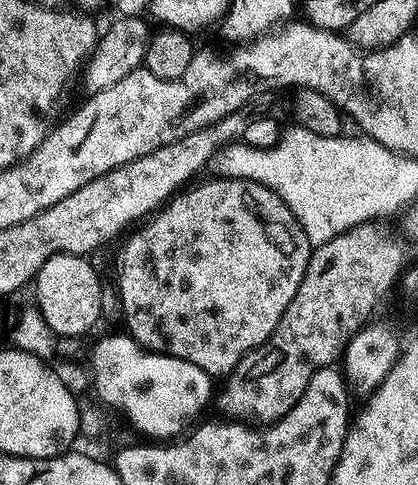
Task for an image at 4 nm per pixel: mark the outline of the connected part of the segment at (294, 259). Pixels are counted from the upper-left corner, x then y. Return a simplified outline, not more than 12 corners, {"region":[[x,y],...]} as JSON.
{"region":[[254,180],[186,187],[124,237],[128,335],[225,378],[314,245]]}

